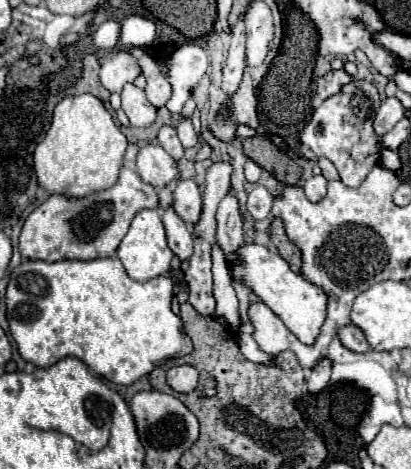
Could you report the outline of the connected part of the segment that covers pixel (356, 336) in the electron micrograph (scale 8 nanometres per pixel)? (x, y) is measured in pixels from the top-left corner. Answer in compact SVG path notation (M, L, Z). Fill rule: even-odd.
M348 324L348 326L340 328L338 338L340 338L342 346L352 350L352 352L368 352L370 350L370 346L368 346L368 342L364 338L364 332L360 328L356 328L354 324Z

